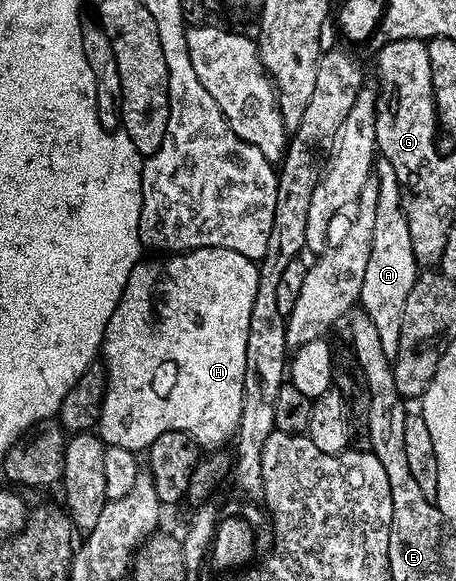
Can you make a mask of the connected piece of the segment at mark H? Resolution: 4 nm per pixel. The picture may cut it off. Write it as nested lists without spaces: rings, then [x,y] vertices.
[[[198,248],[197,250],[185,250],[182,254],[169,253],[167,256],[152,256],[152,259],[142,260],[133,268],[128,277],[128,283],[124,289],[124,294],[120,297],[120,303],[114,308],[114,316],[110,316],[110,320],[106,324],[106,332],[104,333],[104,344],[102,347],[102,365],[104,373],[108,376],[106,384],[106,396],[102,400],[102,412],[100,413],[100,421],[98,423],[98,433],[105,446],[113,446],[114,448],[126,448],[133,452],[147,451],[149,446],[154,444],[154,440],[158,440],[158,436],[162,436],[166,432],[182,432],[195,438],[197,447],[203,448],[208,452],[216,452],[219,446],[224,446],[233,441],[236,429],[238,428],[238,420],[242,416],[242,376],[246,376],[246,336],[250,336],[250,312],[254,308],[254,296],[258,296],[258,276],[260,275],[259,265],[253,259],[242,256],[242,252],[230,252],[230,248]]]

